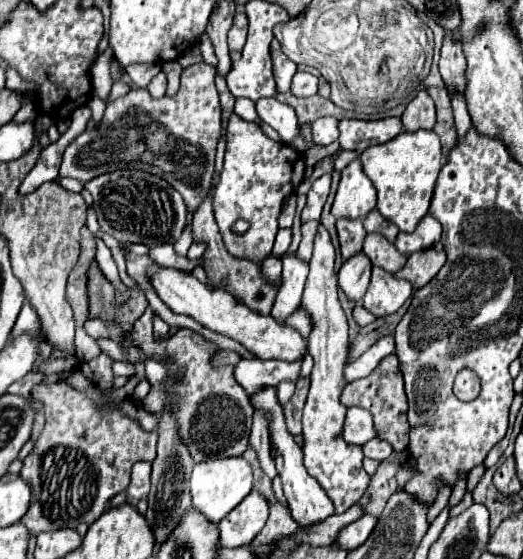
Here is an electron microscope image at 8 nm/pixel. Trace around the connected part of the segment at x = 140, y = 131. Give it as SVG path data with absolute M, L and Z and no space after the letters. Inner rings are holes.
M194 64L184 68L182 84L176 96L154 100L146 90L132 90L106 106L100 124L76 136L62 156L60 176L70 176L82 184L90 178L120 168L140 168L144 172L166 178L194 212L198 202L210 192L214 176L216 142L222 128L222 108L214 88L216 68L210 64Z

